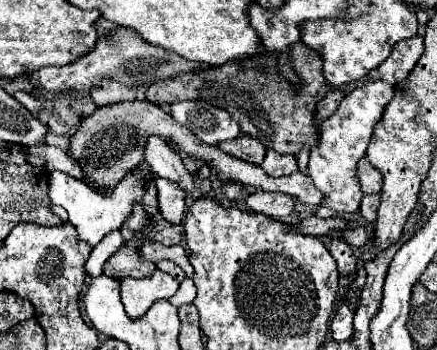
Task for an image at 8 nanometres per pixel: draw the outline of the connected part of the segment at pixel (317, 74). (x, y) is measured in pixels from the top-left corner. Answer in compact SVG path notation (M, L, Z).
M302 41L290 45L288 61L300 79L298 85L292 85L278 69L278 53L264 53L264 59L264 67L260 67L258 57L254 57L246 61L228 61L220 67L186 73L170 81L158 81L148 87L146 101L158 107L164 107L166 103L172 105L182 99L208 101L210 105L228 111L230 117L240 125L242 133L262 141L266 149L288 155L298 155L302 149L316 149L320 141L320 131L314 125L316 103L330 91L326 77L322 77L322 57Z

